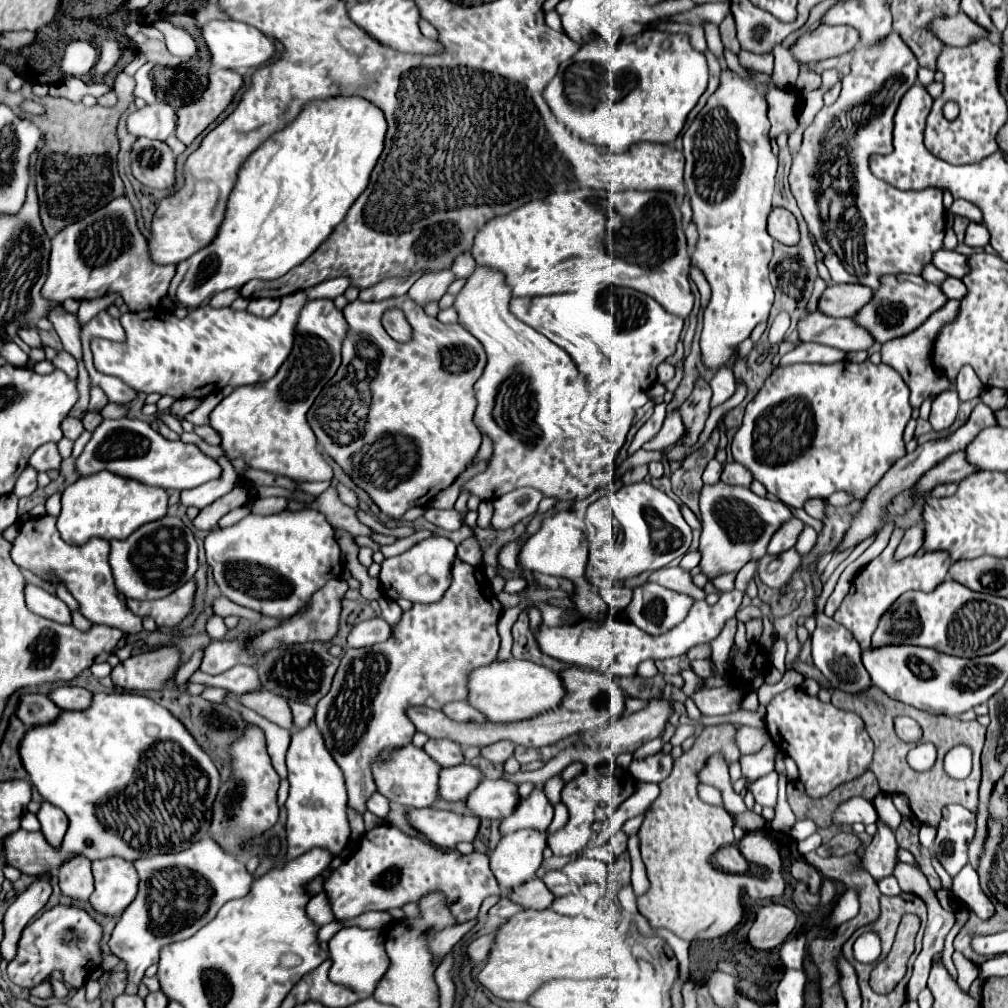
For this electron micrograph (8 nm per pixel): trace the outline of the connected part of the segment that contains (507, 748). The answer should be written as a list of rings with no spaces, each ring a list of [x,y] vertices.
[[[497,741],[497,743],[481,749],[481,755],[493,763],[503,763],[505,759],[509,759],[513,755],[513,749],[515,749],[515,743],[511,743],[511,741]]]

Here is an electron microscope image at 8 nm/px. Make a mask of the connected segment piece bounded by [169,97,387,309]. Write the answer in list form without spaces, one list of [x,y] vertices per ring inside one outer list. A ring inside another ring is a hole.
[[[337,97],[307,105],[299,117],[267,139],[243,165],[237,185],[227,201],[225,221],[211,245],[177,265],[169,297],[195,309],[207,303],[215,293],[229,287],[243,287],[251,279],[279,279],[289,269],[301,265],[345,219],[349,207],[365,191],[369,175],[383,151],[387,123],[375,105],[361,97]]]

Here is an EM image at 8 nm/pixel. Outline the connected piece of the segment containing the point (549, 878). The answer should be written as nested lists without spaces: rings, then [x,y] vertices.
[[[549,871],[549,873],[543,877],[543,881],[547,881],[547,885],[549,885],[549,887],[569,883],[569,879],[567,879],[567,875],[565,875],[563,871]]]

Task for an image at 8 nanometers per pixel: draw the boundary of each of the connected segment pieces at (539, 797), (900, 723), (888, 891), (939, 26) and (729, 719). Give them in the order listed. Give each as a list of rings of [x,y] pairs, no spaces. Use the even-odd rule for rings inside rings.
[[[539,787],[535,793],[531,793],[527,799],[519,803],[517,811],[511,817],[501,821],[499,831],[503,837],[519,829],[535,829],[545,833],[551,825],[551,819],[553,819],[553,807],[545,797],[543,787]]]
[[[899,717],[895,719],[895,729],[897,729],[897,735],[907,741],[907,743],[919,743],[921,737],[923,737],[923,731],[919,727],[917,721],[913,721],[911,717]]]
[[[885,877],[883,881],[879,881],[879,889],[883,895],[901,895],[901,887],[895,877]]]
[[[959,13],[955,17],[941,17],[931,23],[933,33],[945,43],[953,47],[967,47],[977,39],[989,37],[989,31],[971,21],[965,13]]]
[[[759,705],[759,709],[756,712],[745,711],[740,709],[735,713],[731,713],[729,715],[724,716],[713,716],[707,717],[702,716],[700,719],[703,727],[717,725],[721,723],[732,723],[733,725],[749,725],[749,726],[765,726],[765,715],[766,715],[766,707],[763,705]]]

